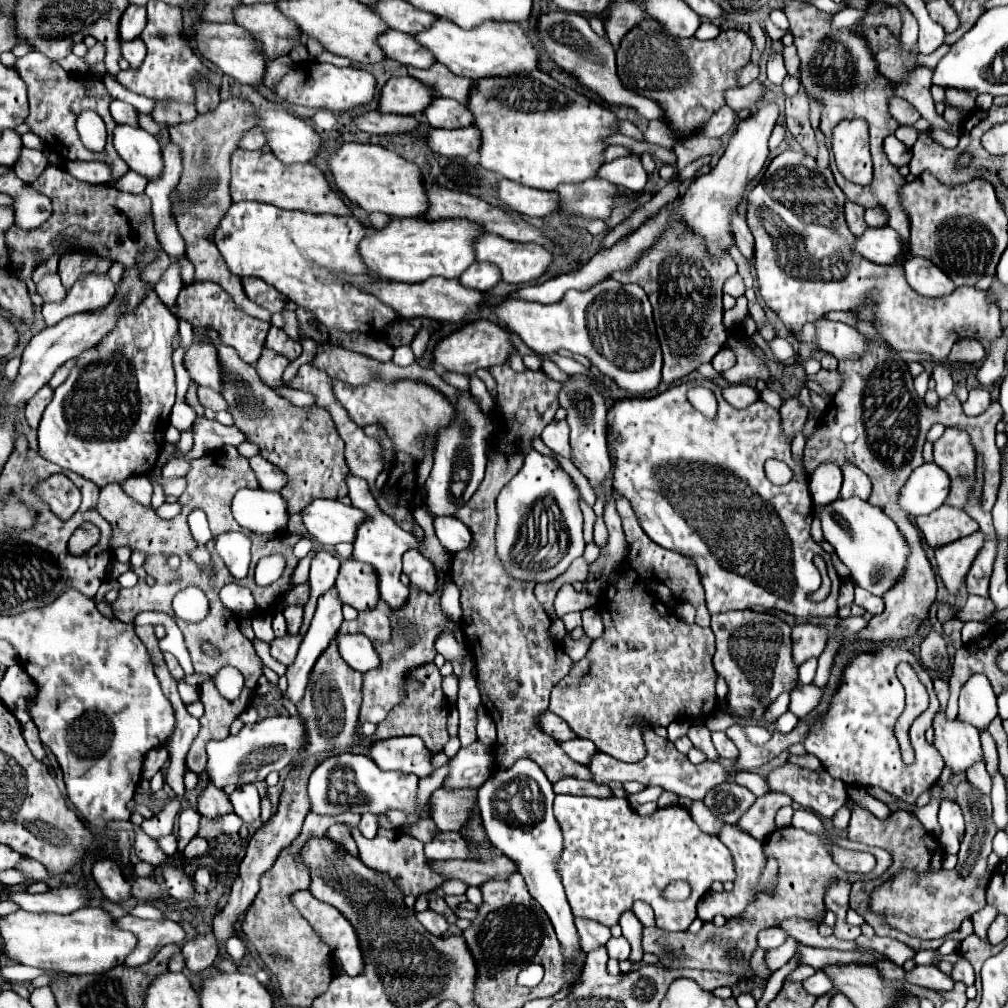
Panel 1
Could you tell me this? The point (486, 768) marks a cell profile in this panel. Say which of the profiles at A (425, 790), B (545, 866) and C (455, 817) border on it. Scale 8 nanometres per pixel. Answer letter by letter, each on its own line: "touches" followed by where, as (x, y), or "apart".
A: touches (446, 775)
B: touches (488, 778)
C: touches (459, 788)

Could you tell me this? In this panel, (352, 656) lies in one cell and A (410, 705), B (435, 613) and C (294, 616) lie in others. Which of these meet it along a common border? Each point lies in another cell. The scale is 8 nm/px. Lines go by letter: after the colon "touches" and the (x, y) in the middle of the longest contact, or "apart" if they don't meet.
A: apart
B: touches (379, 658)
C: apart

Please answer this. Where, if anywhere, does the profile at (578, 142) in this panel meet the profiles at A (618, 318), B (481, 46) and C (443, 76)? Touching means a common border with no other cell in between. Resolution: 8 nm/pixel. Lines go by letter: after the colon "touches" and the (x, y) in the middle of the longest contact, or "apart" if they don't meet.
A: apart
B: touches (506, 77)
C: touches (470, 92)

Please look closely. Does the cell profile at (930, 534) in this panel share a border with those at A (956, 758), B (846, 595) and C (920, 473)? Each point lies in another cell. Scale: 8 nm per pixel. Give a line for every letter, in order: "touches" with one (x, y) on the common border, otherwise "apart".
A: apart
B: apart
C: touches (930, 512)

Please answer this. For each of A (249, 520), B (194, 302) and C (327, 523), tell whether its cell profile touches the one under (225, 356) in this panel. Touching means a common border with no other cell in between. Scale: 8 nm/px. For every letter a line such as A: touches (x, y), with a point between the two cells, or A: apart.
A: touches (286, 502)
B: touches (229, 346)
C: touches (322, 498)

